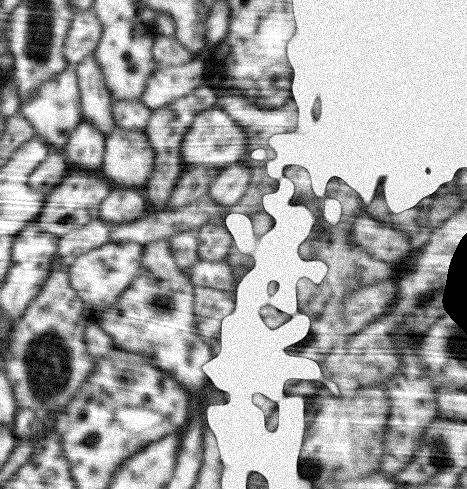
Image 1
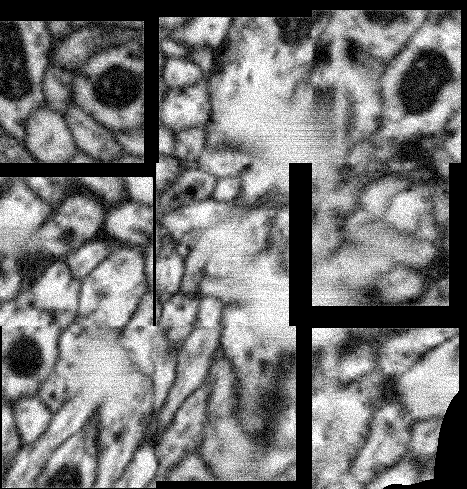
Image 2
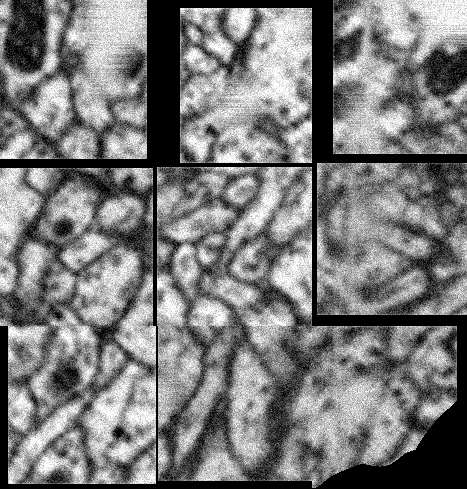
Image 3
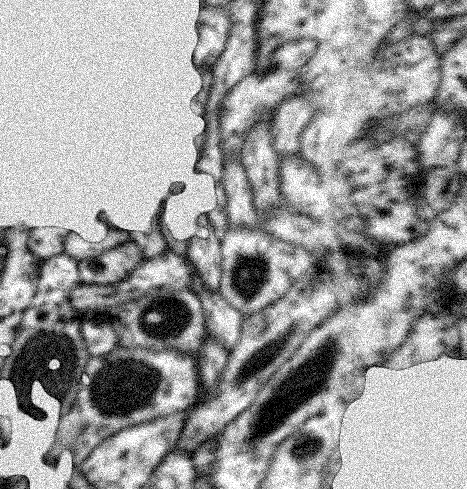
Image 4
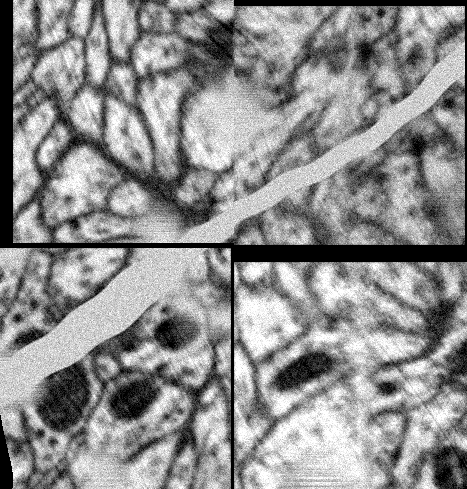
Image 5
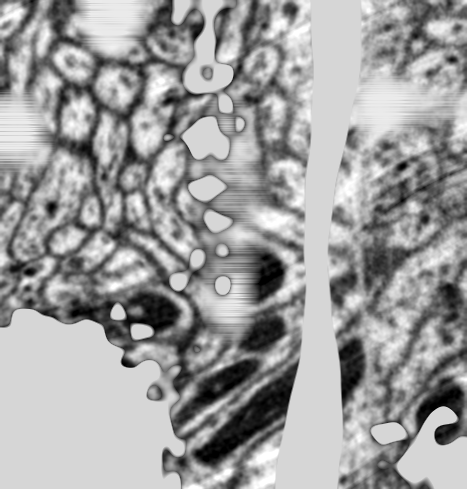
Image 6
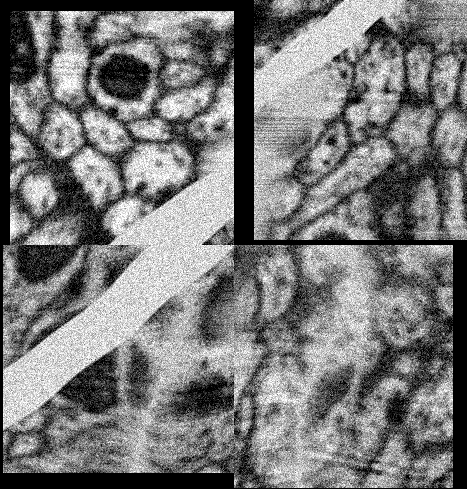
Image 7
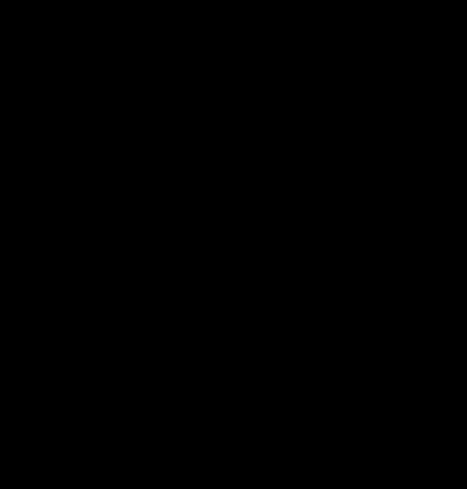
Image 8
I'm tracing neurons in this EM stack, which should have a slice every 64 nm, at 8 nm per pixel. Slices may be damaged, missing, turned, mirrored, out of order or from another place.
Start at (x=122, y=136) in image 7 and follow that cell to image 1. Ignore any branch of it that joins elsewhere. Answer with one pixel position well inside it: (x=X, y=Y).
(x=95, y=99)

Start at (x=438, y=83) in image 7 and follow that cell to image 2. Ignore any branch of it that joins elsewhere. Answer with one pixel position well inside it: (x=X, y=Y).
(x=168, y=272)

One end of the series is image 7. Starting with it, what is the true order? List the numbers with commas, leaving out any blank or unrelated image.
7, 2, 3, 1, 5, 4, 6

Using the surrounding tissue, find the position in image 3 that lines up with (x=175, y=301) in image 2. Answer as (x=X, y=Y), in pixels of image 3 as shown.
(x=200, y=312)

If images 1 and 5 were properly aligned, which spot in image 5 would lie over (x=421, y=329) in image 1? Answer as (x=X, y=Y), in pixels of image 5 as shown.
(x=466, y=374)

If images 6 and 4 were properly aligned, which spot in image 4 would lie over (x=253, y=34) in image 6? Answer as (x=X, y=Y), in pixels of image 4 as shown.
(x=276, y=27)

